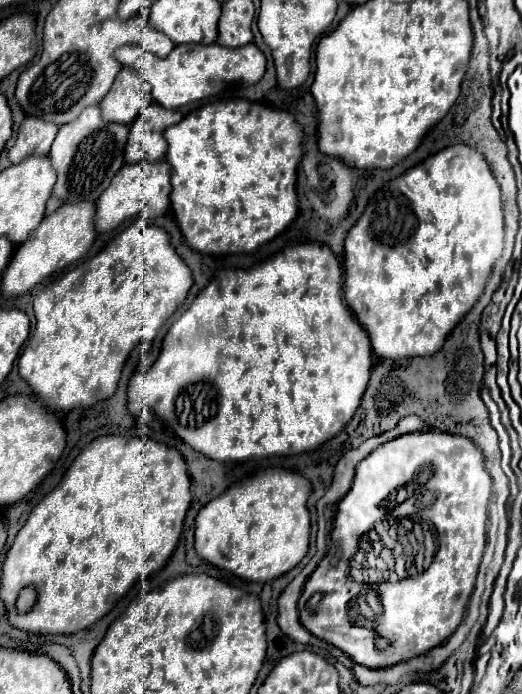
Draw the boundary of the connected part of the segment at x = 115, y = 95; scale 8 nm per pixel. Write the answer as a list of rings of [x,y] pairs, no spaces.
[[[122,67],[122,71],[116,75],[116,81],[108,95],[100,103],[102,117],[106,123],[122,123],[132,125],[132,119],[140,115],[140,111],[152,101],[150,87],[136,75],[134,69]]]

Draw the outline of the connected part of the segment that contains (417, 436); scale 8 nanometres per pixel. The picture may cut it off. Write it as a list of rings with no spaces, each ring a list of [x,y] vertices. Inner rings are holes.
[[[430,429],[430,431],[400,435],[380,445],[378,449],[374,449],[356,467],[356,477],[354,477],[352,487],[346,493],[346,497],[338,503],[328,553],[320,561],[320,567],[316,567],[316,571],[310,575],[310,579],[304,585],[302,597],[298,601],[302,625],[318,639],[332,643],[334,647],[342,649],[348,657],[352,657],[356,663],[370,667],[370,669],[392,667],[396,663],[408,661],[416,655],[422,655],[442,645],[464,619],[464,611],[468,607],[468,599],[474,589],[478,565],[482,561],[482,553],[486,545],[490,493],[492,493],[492,479],[488,471],[484,469],[484,455],[478,449],[478,445],[464,435],[452,435],[452,433]],[[390,515],[392,517],[420,517],[422,521],[434,525],[436,537],[438,537],[438,551],[436,549],[422,551],[426,553],[426,557],[420,557],[420,563],[416,563],[414,569],[406,569],[404,575],[398,577],[398,581],[394,579],[394,581],[376,583],[376,591],[374,591],[370,587],[372,583],[368,583],[364,575],[362,577],[352,575],[350,561],[354,553],[358,551],[362,537],[370,529],[374,529],[376,523],[384,521]],[[418,569],[420,571],[426,569],[426,571],[422,575],[408,577]]]

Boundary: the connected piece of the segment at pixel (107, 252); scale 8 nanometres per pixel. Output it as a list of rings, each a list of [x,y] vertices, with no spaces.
[[[138,219],[136,223],[132,223],[130,227],[126,227],[120,235],[116,235],[106,247],[104,251],[100,251],[96,257],[92,257],[90,261],[84,261],[82,265],[78,265],[76,269],[68,271],[64,277],[52,281],[50,285],[46,285],[36,297],[34,297],[34,315],[36,315],[36,329],[34,329],[34,335],[32,339],[26,343],[20,359],[18,359],[18,371],[20,371],[20,377],[32,387],[32,391],[38,395],[38,399],[50,409],[50,411],[56,411],[56,413],[64,413],[64,411],[70,411],[74,407],[90,407],[98,401],[104,401],[108,397],[114,395],[116,391],[116,385],[118,385],[118,379],[122,375],[122,367],[128,359],[128,355],[132,353],[132,349],[144,339],[144,337],[154,337],[158,333],[158,329],[162,327],[162,323],[176,311],[178,305],[184,303],[190,287],[192,287],[194,279],[192,279],[192,273],[190,273],[190,267],[184,263],[184,259],[176,253],[176,249],[172,247],[170,243],[170,235],[162,229],[162,227],[156,227],[156,225],[144,225],[144,219]]]

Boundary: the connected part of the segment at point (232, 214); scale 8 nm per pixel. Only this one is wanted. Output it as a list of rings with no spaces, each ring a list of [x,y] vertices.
[[[248,99],[219,100],[202,105],[200,109],[192,111],[176,125],[168,127],[164,131],[164,137],[168,141],[168,151],[166,151],[166,161],[172,167],[172,192],[170,193],[171,211],[182,229],[182,235],[186,243],[200,251],[200,253],[210,253],[210,255],[226,255],[226,253],[252,253],[260,245],[272,241],[276,235],[280,235],[288,225],[294,221],[298,215],[298,197],[296,193],[297,171],[302,157],[304,157],[304,127],[296,121],[296,117],[290,111],[274,109],[268,105],[260,105]]]

